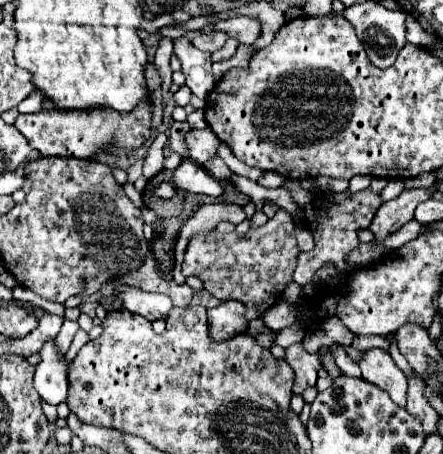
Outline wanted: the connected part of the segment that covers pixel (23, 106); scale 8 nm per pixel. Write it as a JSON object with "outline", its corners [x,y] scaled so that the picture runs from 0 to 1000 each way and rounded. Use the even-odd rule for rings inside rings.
{"outline":[[[77,200],[72,209],[63,209],[63,214],[54,218],[54,227],[45,227],[41,244],[45,244],[45,249],[81,249],[81,244],[95,240],[95,227],[99,227],[99,222],[104,222],[99,205],[95,205],[95,200]]]}

